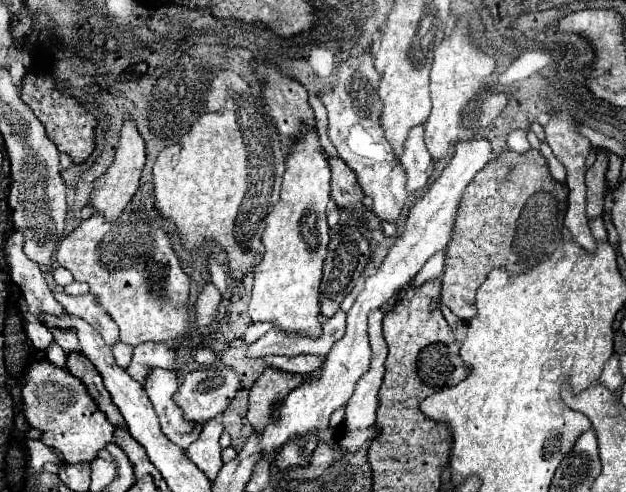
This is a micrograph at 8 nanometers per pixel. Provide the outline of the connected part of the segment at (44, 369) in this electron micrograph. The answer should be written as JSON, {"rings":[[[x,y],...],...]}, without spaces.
{"rings":[[[47,359],[35,361],[27,369],[27,383],[21,389],[25,419],[41,431],[41,441],[61,453],[63,463],[91,463],[101,449],[115,443],[115,429],[105,413],[97,407],[87,387],[67,369],[55,367]]]}

